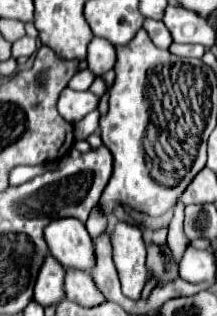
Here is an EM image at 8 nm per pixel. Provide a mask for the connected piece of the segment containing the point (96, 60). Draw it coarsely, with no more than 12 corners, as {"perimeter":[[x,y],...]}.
{"perimeter":[[95,37],[89,45],[87,69],[101,77],[113,69],[115,47]]}

